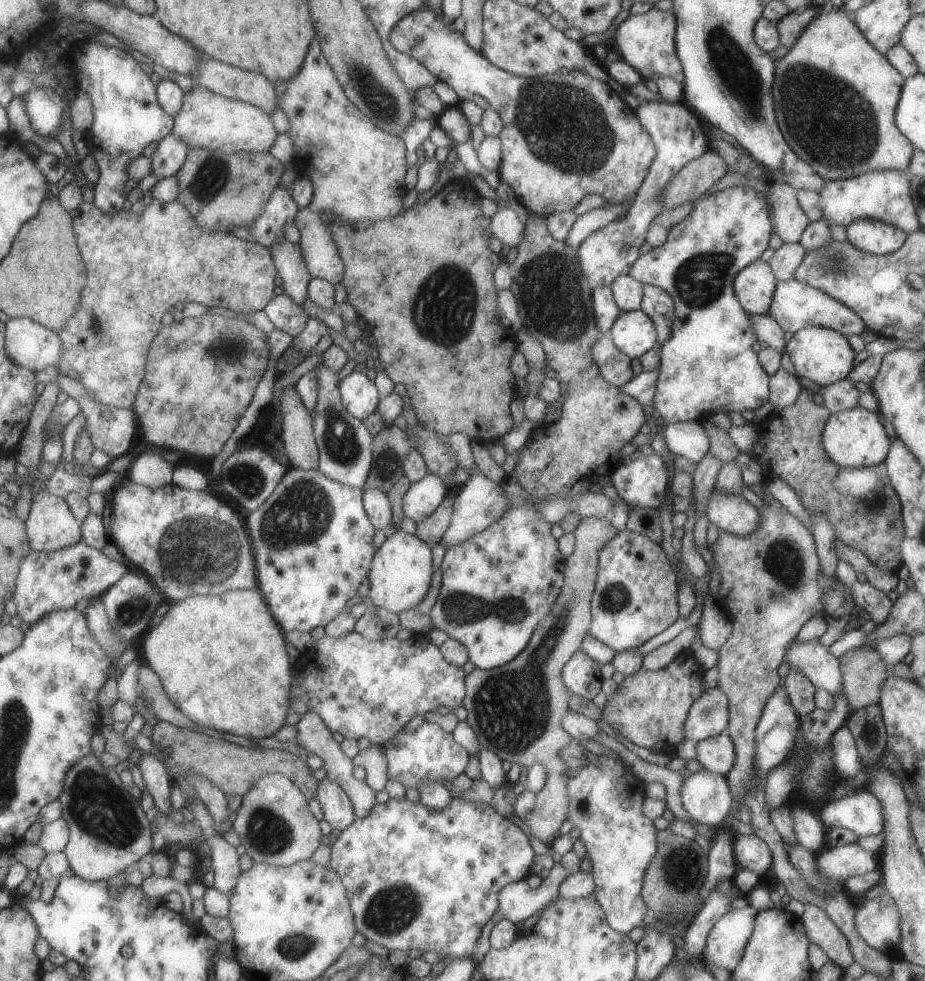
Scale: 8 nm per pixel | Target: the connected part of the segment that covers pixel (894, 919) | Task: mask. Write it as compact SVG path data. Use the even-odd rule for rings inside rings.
M889 892L864 901L855 911L854 924L861 940L881 953L900 943L899 912Z

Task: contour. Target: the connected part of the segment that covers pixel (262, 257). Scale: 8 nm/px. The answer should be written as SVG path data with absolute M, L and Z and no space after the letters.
M152 200L141 214L123 209L114 213L101 212L91 202L81 204L70 212L74 236L81 260L87 270L87 282L81 290L81 300L75 314L57 332L61 340L60 366L79 374L85 392L99 404L131 409L142 376L145 374L147 350L159 332L161 317L172 311L175 302L197 303L205 308L227 308L236 313L262 311L274 297L275 266L269 249L257 243L236 238L228 232L209 232L199 228L187 208L177 201Z

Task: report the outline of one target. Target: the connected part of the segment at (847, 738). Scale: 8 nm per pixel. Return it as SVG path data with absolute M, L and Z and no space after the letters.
M843 724L831 736L834 772L838 779L851 778L861 768L853 735Z

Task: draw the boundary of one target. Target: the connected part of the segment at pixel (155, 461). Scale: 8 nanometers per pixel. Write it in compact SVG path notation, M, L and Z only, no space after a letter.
M153 449L134 457L130 462L129 470L126 471L127 479L147 488L156 489L165 485L173 467L159 453L163 453L163 450Z

